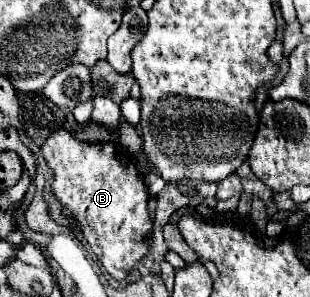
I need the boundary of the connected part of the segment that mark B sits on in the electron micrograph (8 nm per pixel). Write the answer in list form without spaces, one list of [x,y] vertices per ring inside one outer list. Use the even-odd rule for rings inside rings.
[[[60,130],[42,144],[42,154],[54,170],[52,192],[64,204],[64,212],[80,222],[92,252],[106,272],[116,280],[124,280],[150,250],[150,246],[144,244],[144,236],[152,234],[152,218],[146,206],[148,190],[128,152],[120,152],[110,142],[82,142],[70,132]]]

